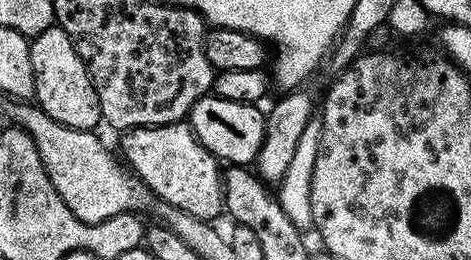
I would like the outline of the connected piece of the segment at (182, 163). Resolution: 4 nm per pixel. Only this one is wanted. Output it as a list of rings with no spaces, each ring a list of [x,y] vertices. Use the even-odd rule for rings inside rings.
[[[187,122],[135,127],[123,132],[119,139],[123,162],[150,188],[155,198],[209,221],[216,221],[220,211],[222,215],[225,206],[221,164],[196,140]]]

